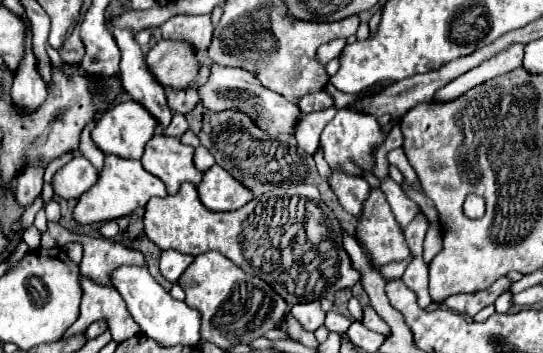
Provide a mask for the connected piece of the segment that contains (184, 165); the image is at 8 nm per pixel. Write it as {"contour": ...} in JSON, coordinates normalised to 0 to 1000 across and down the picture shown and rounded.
{"contour":[[[287,377],[262,439],[262,467],[269,484],[295,501],[309,547],[324,547],[339,513],[365,524],[372,513],[372,484],[357,473],[354,456],[357,416],[335,411],[324,388],[302,388]]]}

